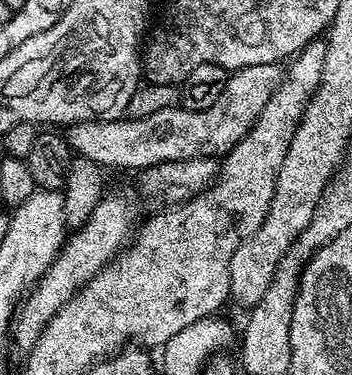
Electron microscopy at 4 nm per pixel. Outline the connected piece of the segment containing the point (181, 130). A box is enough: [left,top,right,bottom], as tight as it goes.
[65,62,284,172]

